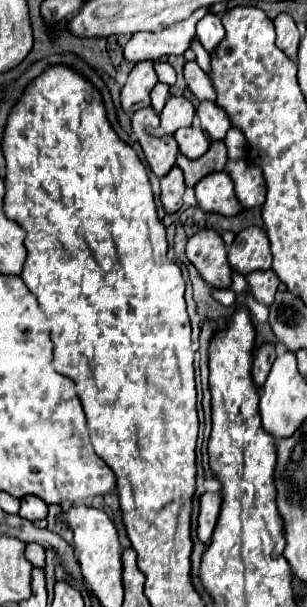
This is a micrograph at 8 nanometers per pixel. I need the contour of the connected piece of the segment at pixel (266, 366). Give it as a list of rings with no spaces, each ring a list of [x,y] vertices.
[[[266,344],[266,346],[260,346],[258,352],[256,352],[256,358],[252,362],[252,378],[254,378],[254,384],[260,388],[264,382],[266,382],[266,376],[272,368],[272,362],[276,358],[276,348],[274,344]]]

